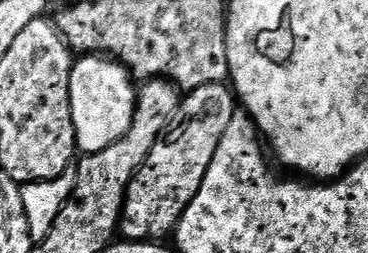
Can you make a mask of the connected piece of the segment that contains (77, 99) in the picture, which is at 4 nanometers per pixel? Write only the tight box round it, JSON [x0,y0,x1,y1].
[70,55,138,155]

